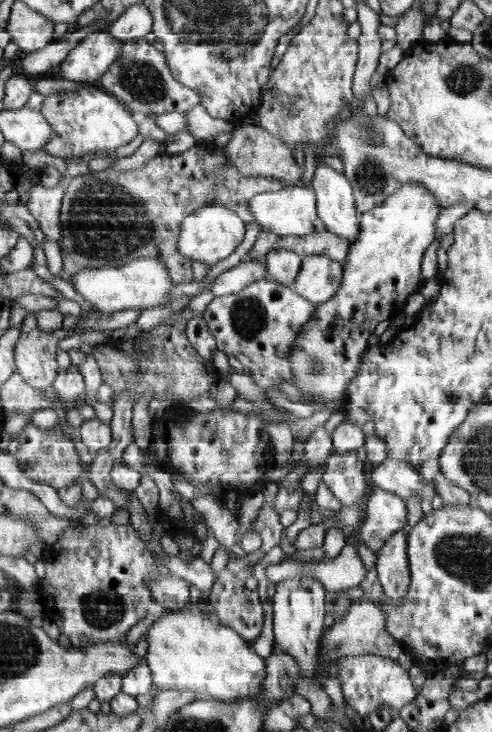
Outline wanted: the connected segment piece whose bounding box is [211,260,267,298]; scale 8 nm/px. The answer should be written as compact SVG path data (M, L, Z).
M245 260L243 264L225 270L215 282L211 292L219 298L219 296L235 296L239 292L243 292L249 284L261 280L267 276L265 264L255 264L251 260Z

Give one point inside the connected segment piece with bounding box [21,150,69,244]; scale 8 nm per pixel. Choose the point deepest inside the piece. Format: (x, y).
(46, 205)

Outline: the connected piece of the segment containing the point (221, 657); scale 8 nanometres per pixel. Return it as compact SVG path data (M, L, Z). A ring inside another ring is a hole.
M187 608L169 610L147 628L145 632L147 654L155 684L159 690L195 692L205 700L237 702L255 698L265 680L265 658L251 650L251 644L231 626L211 620L207 614L197 614Z

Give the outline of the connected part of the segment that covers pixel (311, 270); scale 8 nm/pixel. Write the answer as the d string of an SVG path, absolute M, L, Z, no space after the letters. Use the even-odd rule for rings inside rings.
M307 256L293 290L315 306L329 302L343 286L343 272L343 264L329 256Z

